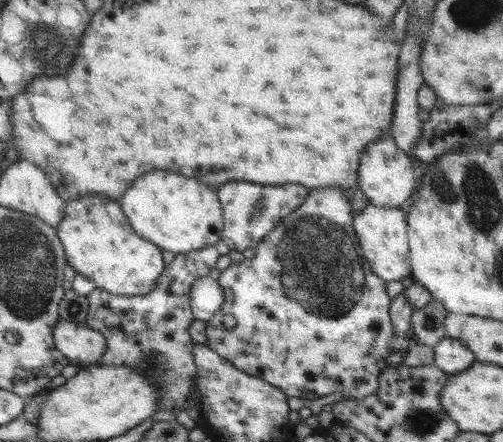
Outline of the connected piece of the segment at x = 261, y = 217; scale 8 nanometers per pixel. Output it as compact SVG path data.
M232 181L216 189L225 218L222 239L230 250L242 254L248 248L257 248L312 192L302 184L264 185L247 181Z

